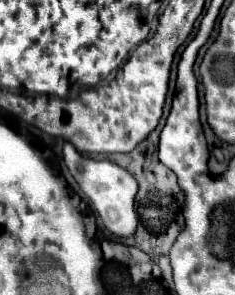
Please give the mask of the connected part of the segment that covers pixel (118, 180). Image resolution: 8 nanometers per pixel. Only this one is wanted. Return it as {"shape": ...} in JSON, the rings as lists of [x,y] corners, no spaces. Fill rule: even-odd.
{"shape":[[[65,142],[63,144],[63,160],[69,168],[69,172],[73,174],[73,178],[77,180],[77,184],[81,186],[81,190],[91,198],[95,210],[99,212],[105,228],[119,236],[119,238],[129,238],[135,234],[137,230],[137,224],[139,224],[139,218],[135,214],[135,208],[133,208],[133,200],[135,200],[135,194],[137,194],[137,182],[135,178],[119,168],[117,164],[109,162],[109,160],[91,160],[91,158],[83,158],[73,144]]]}

